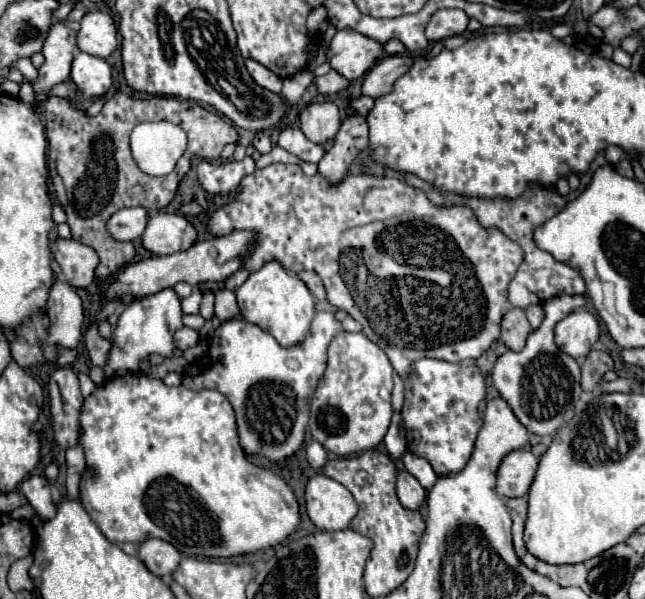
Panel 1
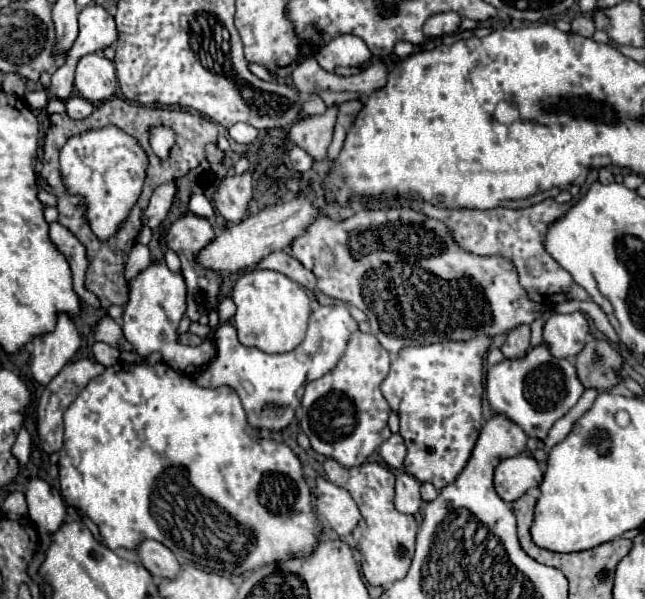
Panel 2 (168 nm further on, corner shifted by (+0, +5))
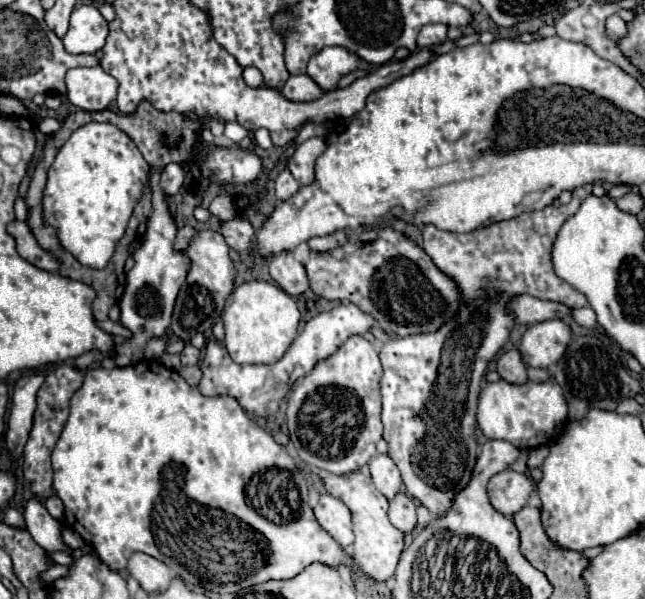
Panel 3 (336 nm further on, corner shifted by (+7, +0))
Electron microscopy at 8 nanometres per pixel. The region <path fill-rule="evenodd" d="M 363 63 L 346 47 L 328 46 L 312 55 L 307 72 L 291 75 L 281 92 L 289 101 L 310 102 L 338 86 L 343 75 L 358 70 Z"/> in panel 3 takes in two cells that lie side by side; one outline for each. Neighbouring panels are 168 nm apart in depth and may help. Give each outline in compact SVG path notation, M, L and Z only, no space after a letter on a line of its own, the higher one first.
M328 46L310 57L307 75L326 92L336 88L343 75L358 70L362 65L359 57L346 47Z
M304 72L298 75L291 75L281 92L289 101L310 102L320 99L325 91L307 75L307 72Z

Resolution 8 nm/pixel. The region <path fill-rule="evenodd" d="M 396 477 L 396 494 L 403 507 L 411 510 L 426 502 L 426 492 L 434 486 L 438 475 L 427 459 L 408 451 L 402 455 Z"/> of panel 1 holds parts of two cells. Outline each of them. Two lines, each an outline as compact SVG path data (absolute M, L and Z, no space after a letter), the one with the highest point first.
M407 450L402 455L400 465L418 479L426 492L429 492L437 481L438 475L433 470L431 463L427 459L421 458L420 455L412 453L412 451Z
M399 467L397 472L396 494L401 505L407 509L418 510L426 502L426 489L404 467Z

